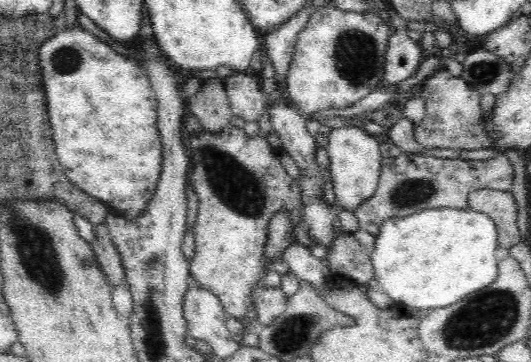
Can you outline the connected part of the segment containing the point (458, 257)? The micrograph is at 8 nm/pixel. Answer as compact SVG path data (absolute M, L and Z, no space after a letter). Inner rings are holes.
M468 207L430 208L403 218L390 218L379 227L373 251L369 254L374 274L372 284L400 305L429 310L452 305L496 279L498 260L494 255L499 246L497 237L493 219Z

